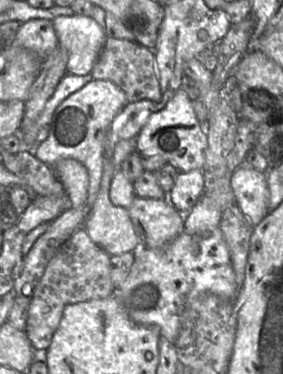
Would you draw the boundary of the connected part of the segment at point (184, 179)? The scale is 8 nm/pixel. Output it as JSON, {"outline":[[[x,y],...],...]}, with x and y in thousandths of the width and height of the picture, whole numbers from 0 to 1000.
{"outline":[[[686,452],[657,463],[629,460],[590,535],[629,567],[657,572],[721,516],[721,497],[724,481],[714,452]]]}

